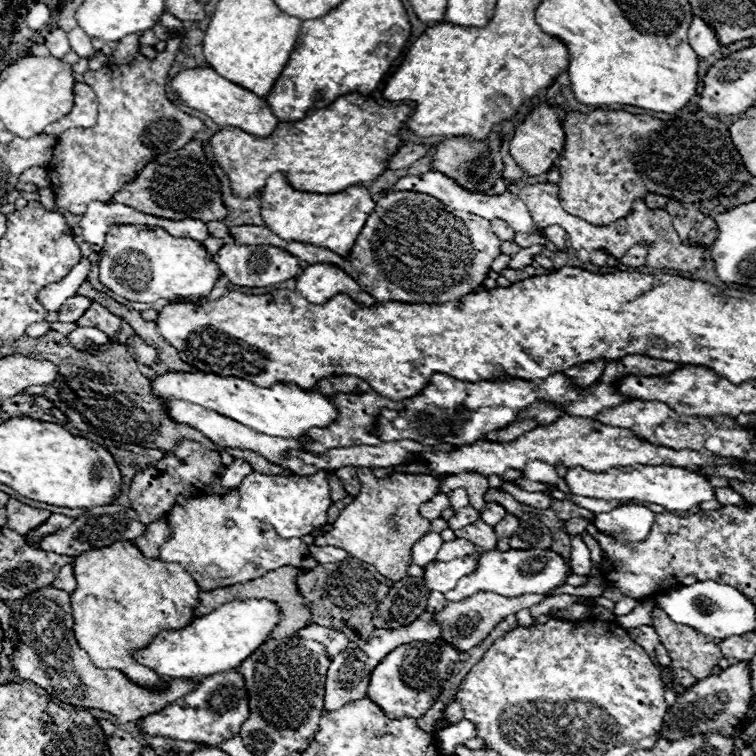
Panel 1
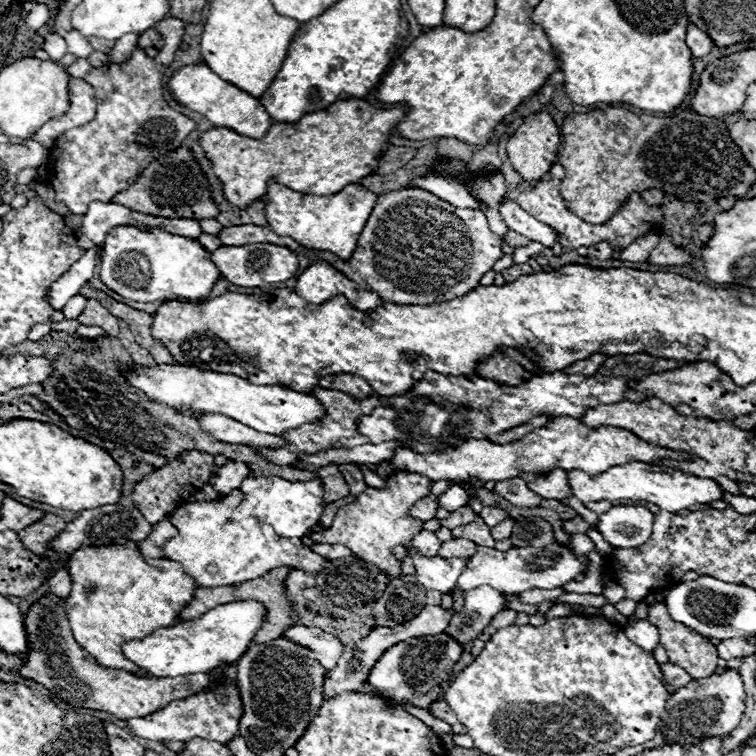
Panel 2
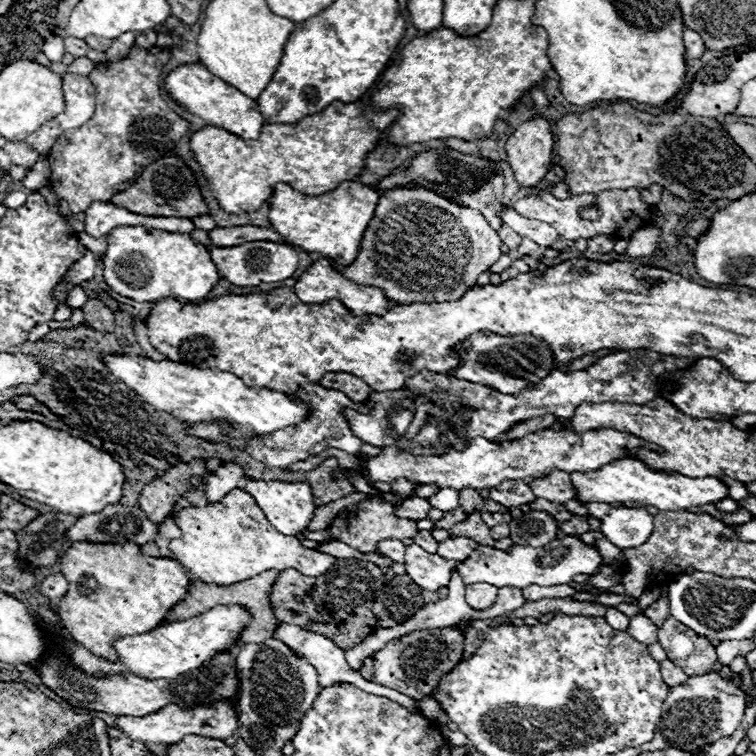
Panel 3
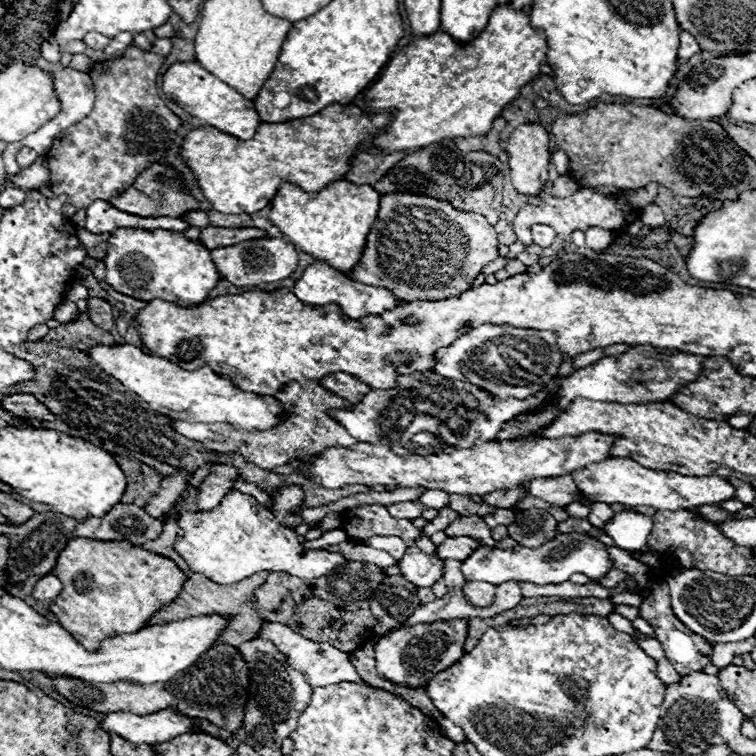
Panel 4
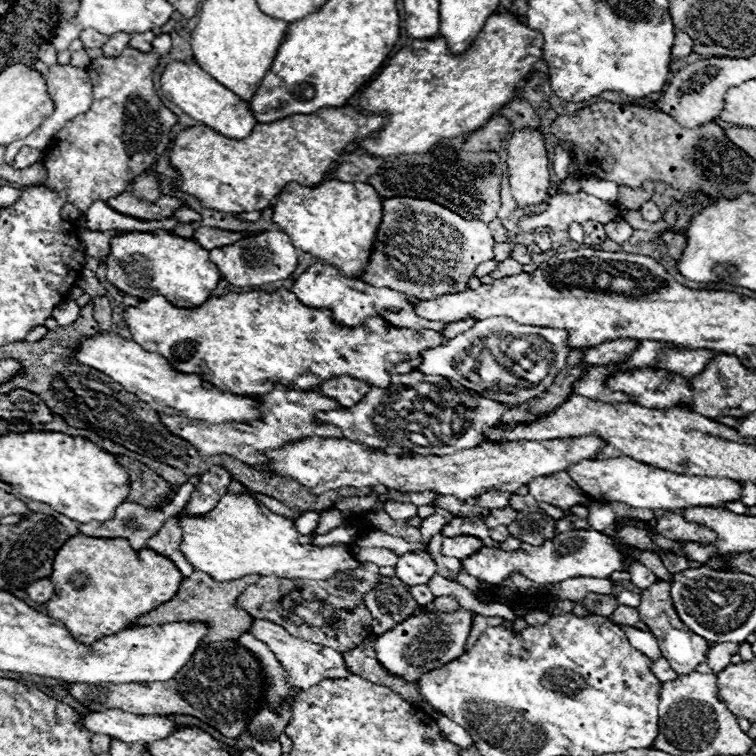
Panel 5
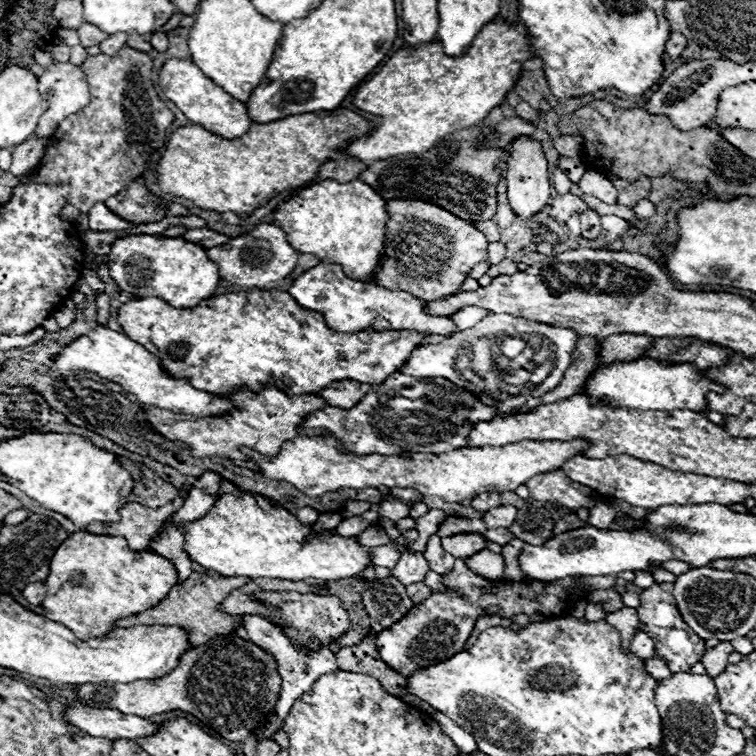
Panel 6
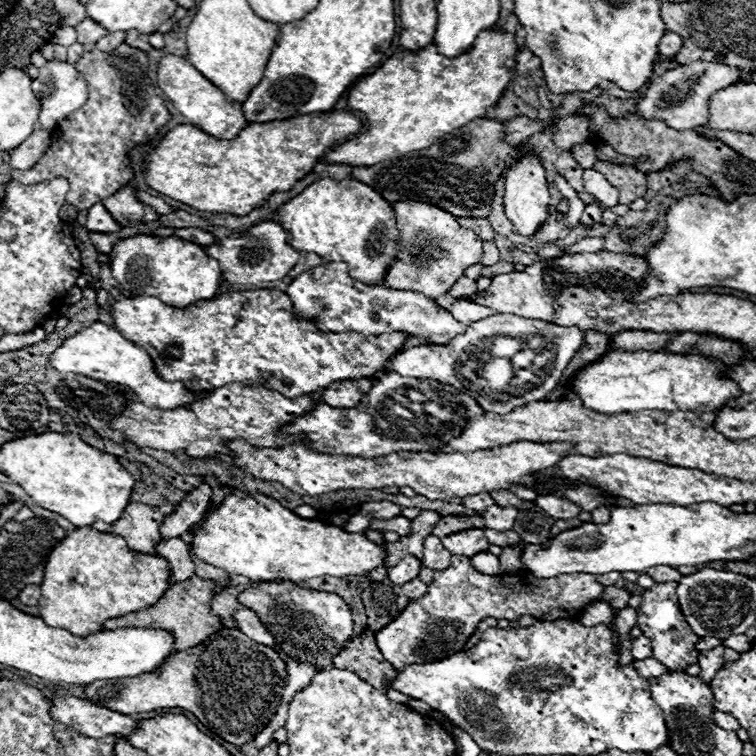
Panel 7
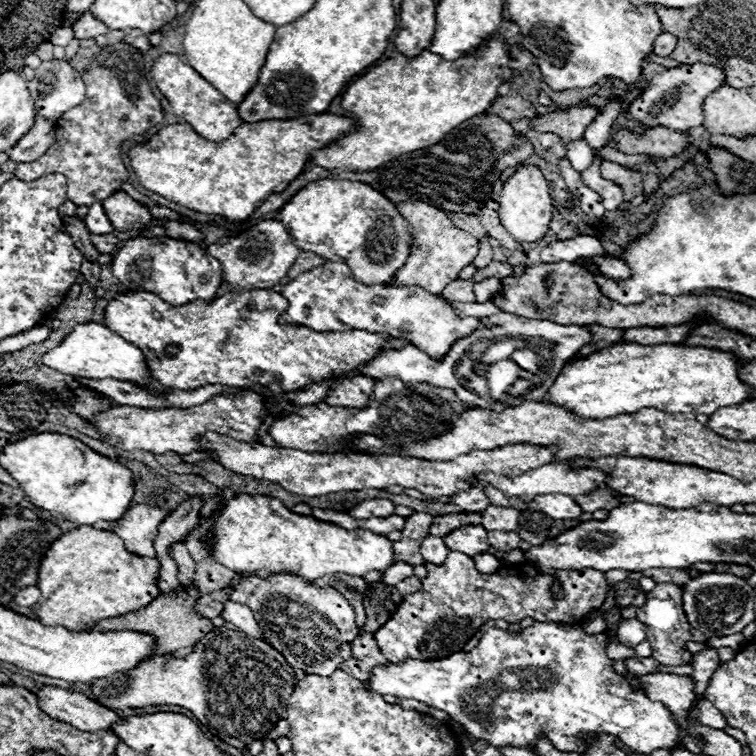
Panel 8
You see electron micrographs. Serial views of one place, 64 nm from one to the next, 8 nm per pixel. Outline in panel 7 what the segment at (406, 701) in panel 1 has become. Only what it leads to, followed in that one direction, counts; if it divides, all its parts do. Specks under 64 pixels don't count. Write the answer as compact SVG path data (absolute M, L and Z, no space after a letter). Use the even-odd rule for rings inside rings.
M452 556L446 570L434 570L434 580L428 584L428 592L416 600L410 600L392 624L378 630L376 644L384 658L398 670L414 662L444 660L462 650L466 640L474 634L476 626L484 618L506 618L510 622L522 616L534 616L538 620L576 620L588 604L602 600L604 586L596 574L560 574L556 578L536 578L528 570L514 574L490 576L480 574L470 564L468 556Z

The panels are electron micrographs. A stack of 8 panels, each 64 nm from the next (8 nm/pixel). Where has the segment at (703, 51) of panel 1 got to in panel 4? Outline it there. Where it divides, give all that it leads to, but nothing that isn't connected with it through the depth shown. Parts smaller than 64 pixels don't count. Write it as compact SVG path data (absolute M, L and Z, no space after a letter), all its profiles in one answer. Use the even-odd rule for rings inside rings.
M680 32L680 48L678 48L678 60L688 60L690 56L698 54L700 52L700 46L696 42L696 38L688 32Z

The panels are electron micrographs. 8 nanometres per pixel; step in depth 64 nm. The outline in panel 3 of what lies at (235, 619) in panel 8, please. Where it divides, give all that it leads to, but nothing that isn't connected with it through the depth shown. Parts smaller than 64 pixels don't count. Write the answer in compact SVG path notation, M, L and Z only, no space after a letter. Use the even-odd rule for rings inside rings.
M278 624L276 626L276 630L274 630L274 634L272 634L272 638L276 638L276 640L280 640L280 642L284 642L292 652L296 652L298 656L302 656L302 658L306 658L314 668L316 668L316 674L318 674L318 684L324 688L324 686L332 686L332 684L338 684L338 682L350 682L350 684L356 684L360 690L364 690L364 692L370 692L370 694L378 694L378 696L388 696L388 698L392 698L392 700L396 700L398 704L402 704L402 706L408 706L410 710L418 710L418 706L412 702L412 698L410 696L406 696L406 694L400 694L398 690L394 690L394 688L384 688L384 686L380 686L380 684L372 684L372 682L368 682L368 680L364 680L356 670L352 670L350 666L348 666L348 662L346 662L346 658L344 658L344 650L340 650L332 640L328 640L328 638L324 638L322 634L312 634L312 632L306 632L306 630L302 630L302 628L298 628L298 626L292 626L292 624Z

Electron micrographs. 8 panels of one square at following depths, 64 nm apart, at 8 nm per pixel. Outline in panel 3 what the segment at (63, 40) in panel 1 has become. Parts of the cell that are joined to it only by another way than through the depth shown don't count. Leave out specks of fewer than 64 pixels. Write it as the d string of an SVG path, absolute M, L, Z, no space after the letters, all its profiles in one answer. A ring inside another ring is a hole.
M50 36L46 38L42 46L42 54L50 60L50 62L60 62L64 56L64 46L62 46L62 38L60 36Z

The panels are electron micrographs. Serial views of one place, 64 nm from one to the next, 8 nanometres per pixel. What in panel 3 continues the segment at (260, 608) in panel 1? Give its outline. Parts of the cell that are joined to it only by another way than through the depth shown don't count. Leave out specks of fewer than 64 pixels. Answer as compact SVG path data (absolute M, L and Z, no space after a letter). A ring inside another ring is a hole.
M216 606L208 610L206 614L200 614L188 620L166 622L162 626L156 626L150 632L136 634L136 636L122 636L114 640L112 648L118 654L116 662L90 654L84 646L74 642L70 636L68 638L64 636L60 640L60 648L64 648L64 654L70 658L72 666L76 666L86 676L106 678L106 676L116 676L116 674L136 674L146 680L160 680L160 678L170 680L192 668L200 668L216 652L228 650L248 620L250 620L250 614L242 610L240 606Z

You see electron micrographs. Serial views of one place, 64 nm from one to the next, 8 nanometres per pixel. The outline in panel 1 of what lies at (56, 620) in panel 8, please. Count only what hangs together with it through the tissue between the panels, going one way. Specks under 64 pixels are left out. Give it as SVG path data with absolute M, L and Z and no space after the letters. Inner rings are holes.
M132 542L78 554L72 572L76 578L76 590L70 594L74 636L90 660L98 668L118 668L142 686L160 686L162 678L140 666L130 652L146 646L158 632L184 628L194 620L200 592L196 582L180 564L146 558Z

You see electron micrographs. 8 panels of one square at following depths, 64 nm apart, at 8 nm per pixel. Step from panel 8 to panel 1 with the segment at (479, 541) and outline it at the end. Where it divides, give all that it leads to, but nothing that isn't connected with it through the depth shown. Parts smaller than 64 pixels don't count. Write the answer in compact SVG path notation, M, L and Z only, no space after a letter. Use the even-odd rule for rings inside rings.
M460 538L452 540L452 542L444 542L442 548L436 554L436 560L440 562L448 562L452 558L460 558L460 556L470 556L476 552L476 546L472 546L472 542L464 542Z

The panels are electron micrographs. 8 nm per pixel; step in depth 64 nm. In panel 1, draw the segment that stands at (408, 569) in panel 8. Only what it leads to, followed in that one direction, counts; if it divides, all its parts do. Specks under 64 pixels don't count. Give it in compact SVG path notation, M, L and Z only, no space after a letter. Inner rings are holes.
M472 554L472 558L454 558L452 562L432 560L426 566L422 566L424 584L430 590L446 594L448 590L452 590L458 584L458 580L464 574L468 574L476 568L476 560L478 560L478 554Z

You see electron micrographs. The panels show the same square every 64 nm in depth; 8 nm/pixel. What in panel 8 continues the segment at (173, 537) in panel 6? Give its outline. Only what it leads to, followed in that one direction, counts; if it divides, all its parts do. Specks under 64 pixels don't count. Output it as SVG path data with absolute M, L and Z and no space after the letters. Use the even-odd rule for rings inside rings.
M178 544L178 546L172 546L172 558L176 558L176 564L178 564L178 578L184 586L192 584L192 578L194 578L196 564L192 560L192 556L188 554L186 546L184 544Z

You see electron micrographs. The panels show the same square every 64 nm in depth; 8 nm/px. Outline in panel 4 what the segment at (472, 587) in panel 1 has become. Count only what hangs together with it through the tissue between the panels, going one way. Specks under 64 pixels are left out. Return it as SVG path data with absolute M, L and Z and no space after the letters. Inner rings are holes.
M570 532L570 534L558 534L554 540L546 542L540 548L524 548L516 546L512 550L500 550L500 548L488 548L480 546L476 554L470 554L462 562L462 574L468 582L490 582L490 584L502 584L508 580L524 580L534 584L560 584L570 580L574 572L580 572L592 580L604 578L614 568L614 562L610 560L610 554L606 550L606 544L598 540L598 536Z

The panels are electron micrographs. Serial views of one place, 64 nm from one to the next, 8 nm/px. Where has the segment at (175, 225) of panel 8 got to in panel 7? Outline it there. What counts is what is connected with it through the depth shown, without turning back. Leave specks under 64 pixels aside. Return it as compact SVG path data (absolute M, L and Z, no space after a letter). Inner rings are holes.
M174 228L174 236L194 242L194 244L200 244L200 246L210 246L216 242L212 234L200 230L200 228Z

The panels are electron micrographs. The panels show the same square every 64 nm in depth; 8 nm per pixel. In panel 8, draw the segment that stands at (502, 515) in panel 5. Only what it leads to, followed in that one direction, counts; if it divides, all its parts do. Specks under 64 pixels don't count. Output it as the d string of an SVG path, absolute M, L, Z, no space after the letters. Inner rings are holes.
M488 506L482 512L482 526L492 532L492 530L502 530L502 532L516 532L520 512L516 508L504 508L504 506Z

